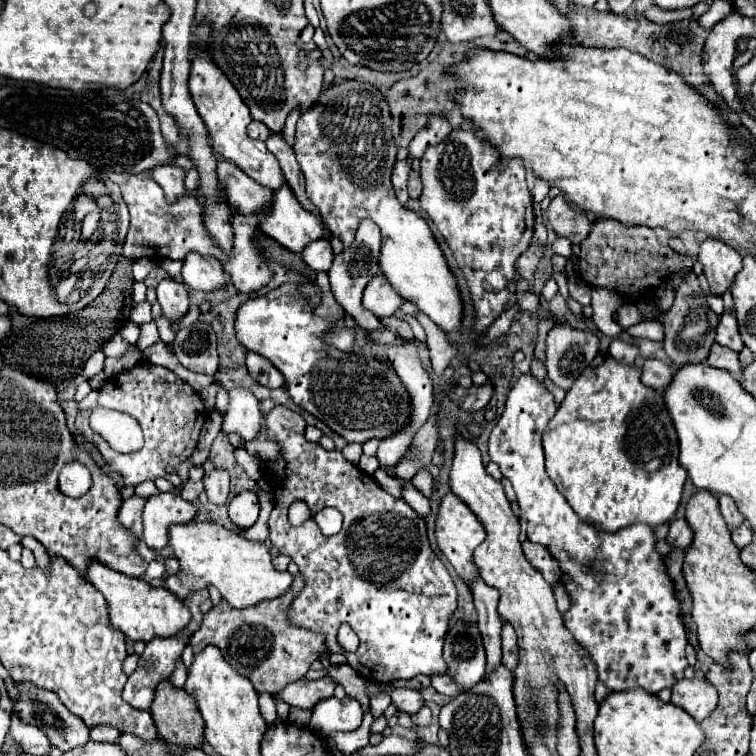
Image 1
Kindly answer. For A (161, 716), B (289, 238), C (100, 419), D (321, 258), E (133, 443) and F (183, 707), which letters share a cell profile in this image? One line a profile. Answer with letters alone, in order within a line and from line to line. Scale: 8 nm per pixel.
A F
B
C E
D

